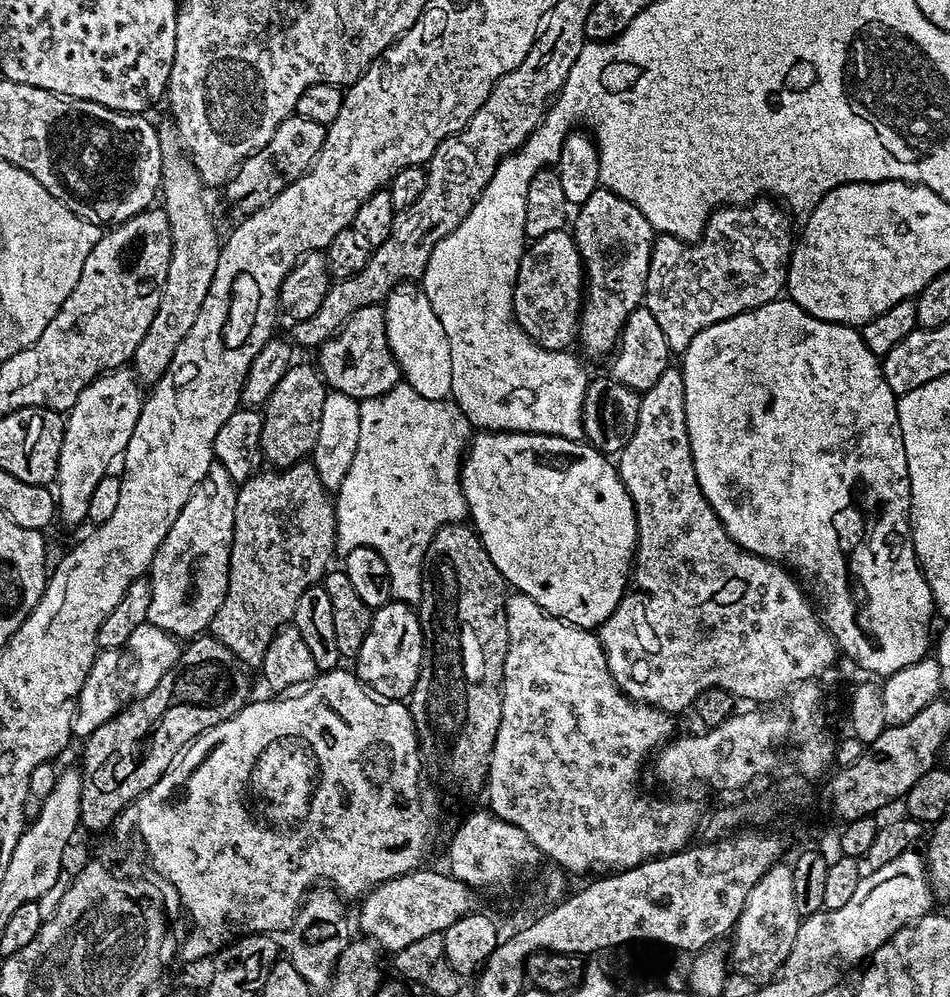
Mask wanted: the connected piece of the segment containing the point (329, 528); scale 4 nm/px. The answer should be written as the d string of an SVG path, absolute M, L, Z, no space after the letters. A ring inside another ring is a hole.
M292 462L281 468L284 468L281 472L257 471L239 485L236 493L236 509L234 510L232 549L228 563L228 589L226 590L226 598L222 598L222 606L218 606L210 625L211 635L215 636L218 642L222 642L222 646L226 646L226 650L233 652L241 664L249 669L253 668L252 670L259 669L260 664L263 663L266 650L276 631L291 621L294 606L298 606L298 598L302 598L302 594L306 594L308 588L315 588L323 581L324 573L329 571L331 565L328 563L331 562L332 556L334 557L336 549L336 505L330 492L328 496L327 490L324 489L324 480L320 477L323 476L321 469L315 468L310 462Z

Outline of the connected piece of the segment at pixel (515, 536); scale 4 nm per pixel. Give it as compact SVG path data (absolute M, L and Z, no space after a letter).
M529 430L526 432L477 431L471 437L460 470L460 485L468 503L470 524L476 535L479 536L482 546L486 550L486 554L490 554L490 562L494 562L494 566L498 566L498 570L504 575L505 585L512 587L513 584L517 588L517 593L520 596L534 598L534 602L538 602L538 606L542 606L542 610L546 610L548 608L548 520L540 520L540 476L542 476L542 480L546 480L546 476L548 476L548 482L554 478L556 482L562 484L562 482L568 480L568 474L570 474L568 468L572 468L572 464L568 464L568 462L564 464L560 460L560 456L540 456L540 454L580 454L580 520L552 520L552 552L562 552L562 606L580 606L580 623L578 627L594 630L608 620L610 614L619 606L626 594L628 588L626 586L626 580L628 578L629 581L630 568L629 565L627 568L624 563L620 562L620 552L626 551L630 542L632 543L635 539L635 512L633 510L632 499L619 476L617 465L606 454L591 446L585 448L585 445L579 440L545 436L539 430Z

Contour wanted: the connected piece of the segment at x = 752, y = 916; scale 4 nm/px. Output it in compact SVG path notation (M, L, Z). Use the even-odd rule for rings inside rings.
M786 863L784 864L776 864L773 866L772 869L768 868L766 871L764 871L764 874L762 876L762 878L758 881L758 883L755 884L754 889L752 889L752 891L750 892L750 894L747 895L747 900L746 900L746 906L743 907L743 912L742 914L739 915L739 920L736 923L736 926L734 927L733 931L732 931L732 943L731 943L731 951L733 952L733 961L737 962L737 964L739 966L737 966L739 969L744 970L745 975L750 977L750 978L756 978L756 976L764 976L764 977L760 977L760 978L768 978L771 977L773 975L773 973L775 973L777 971L777 969L779 969L780 965L783 964L784 960L788 957L788 950L793 948L793 944L794 944L794 940L797 937L798 934L798 930L800 929L800 922L801 922L801 915L800 912L797 909L797 904L794 900L794 874L792 873L792 869L791 867L789 867L789 865ZM743 948L765 948L764 950L764 960L756 960L752 963L749 964L748 968L744 968L747 966L748 964L748 960L746 957L743 956L742 953L740 953L740 951L743 950Z

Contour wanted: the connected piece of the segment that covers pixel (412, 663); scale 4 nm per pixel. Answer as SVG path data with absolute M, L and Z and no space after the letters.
M391 599L372 613L370 631L362 650L354 658L354 671L373 696L382 700L407 701L418 682L424 657L424 635L420 613L413 605Z

